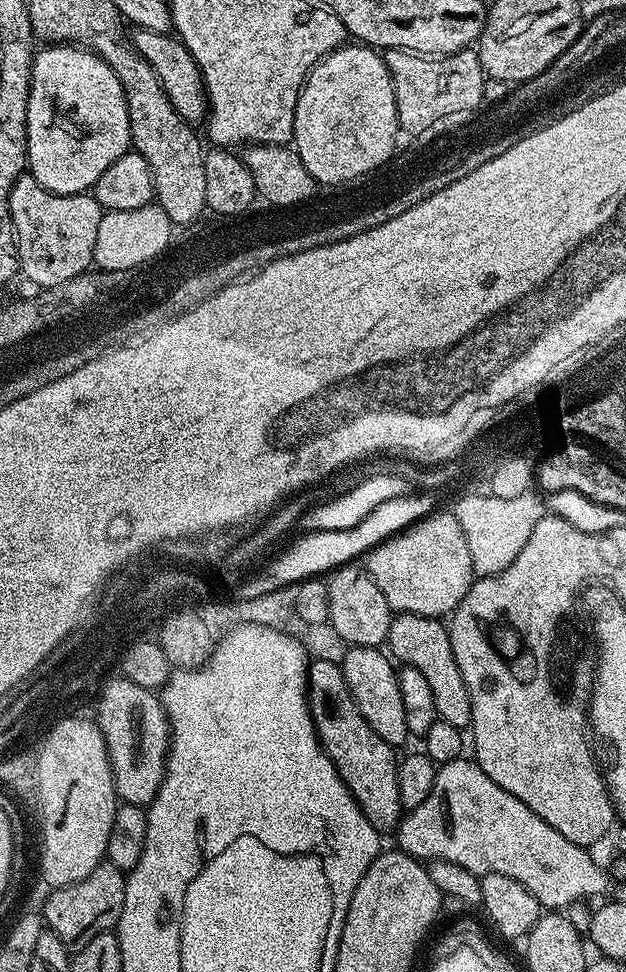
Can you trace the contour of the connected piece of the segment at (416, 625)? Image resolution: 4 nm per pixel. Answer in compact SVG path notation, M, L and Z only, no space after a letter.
M409 612L393 615L386 648L403 667L419 670L425 676L430 690L434 693L434 706L439 719L450 722L450 726L458 726L461 730L471 729L470 690L466 690L466 682L462 678L462 670L458 670L458 662L454 662L448 624L443 619Z

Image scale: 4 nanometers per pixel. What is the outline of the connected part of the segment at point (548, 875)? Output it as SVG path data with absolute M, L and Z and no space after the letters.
M461 758L449 764L439 765L436 769L434 786L430 794L426 794L426 802L422 806L411 809L401 819L399 828L394 833L399 851L416 857L421 862L445 860L455 862L458 866L466 866L475 876L490 874L506 874L506 878L514 878L539 902L544 910L566 910L574 902L591 901L591 896L600 896L610 885L610 876L596 865L596 860L589 849L570 842L550 826L550 822L542 822L526 802L514 798L498 782L494 782L480 765L472 758Z

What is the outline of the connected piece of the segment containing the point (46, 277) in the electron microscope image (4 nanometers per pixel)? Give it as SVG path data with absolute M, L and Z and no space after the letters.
M25 174L16 179L10 190L10 214L23 278L32 276L33 280L43 284L55 284L57 281L67 282L93 267L98 226L105 214L95 195L54 194L43 188L31 174Z

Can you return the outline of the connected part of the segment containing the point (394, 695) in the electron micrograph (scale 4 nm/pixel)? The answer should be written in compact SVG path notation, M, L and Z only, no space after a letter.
M349 647L347 651L342 659L344 681L358 710L362 710L362 718L370 722L370 730L374 730L382 742L399 746L404 739L409 739L410 733L406 726L406 709L402 706L397 665L380 648Z

